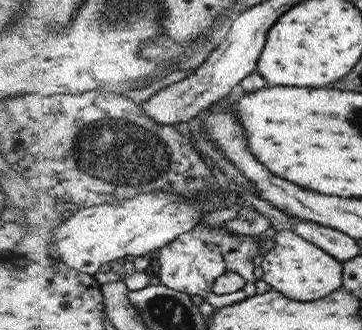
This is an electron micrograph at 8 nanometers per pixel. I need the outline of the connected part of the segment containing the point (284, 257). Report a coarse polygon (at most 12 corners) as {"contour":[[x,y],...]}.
{"contour":[[292,231],[265,256],[263,279],[296,301],[343,285],[343,263]]}

